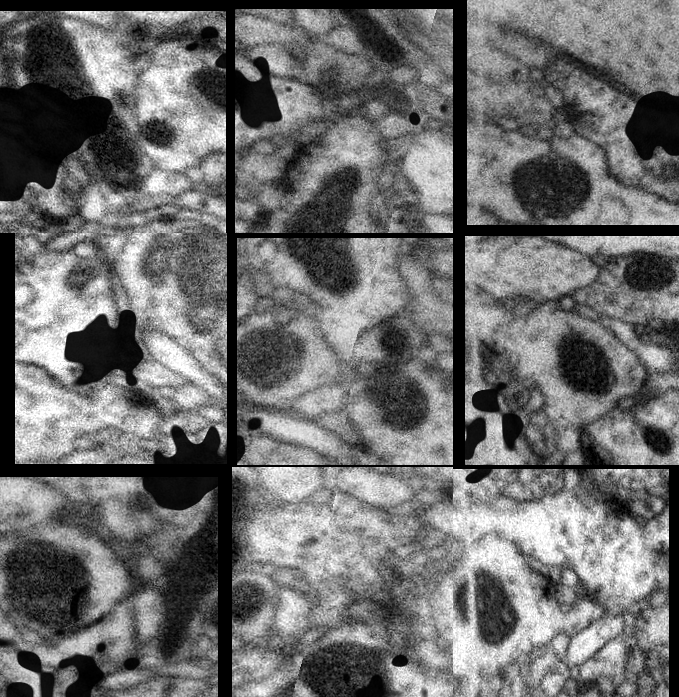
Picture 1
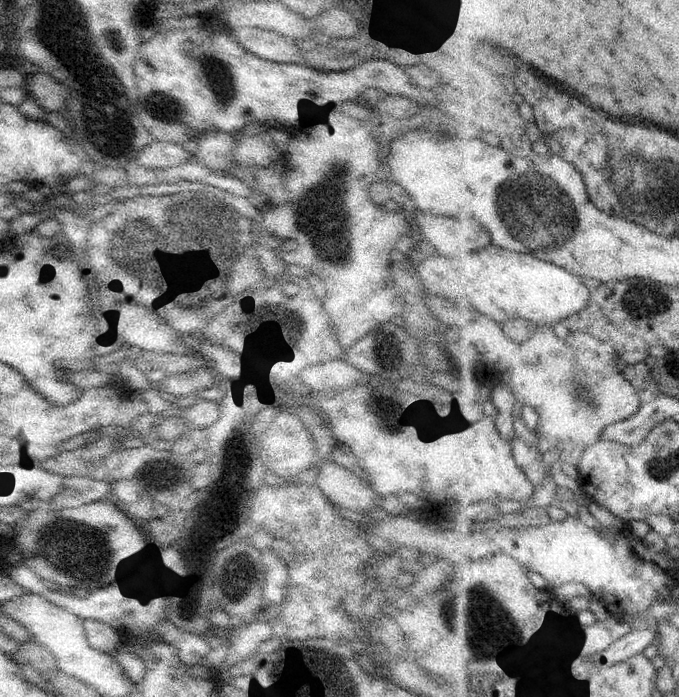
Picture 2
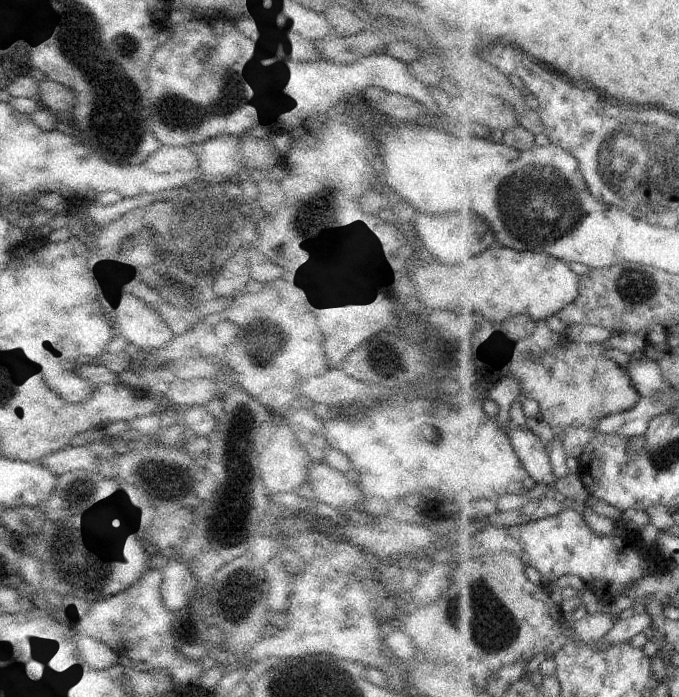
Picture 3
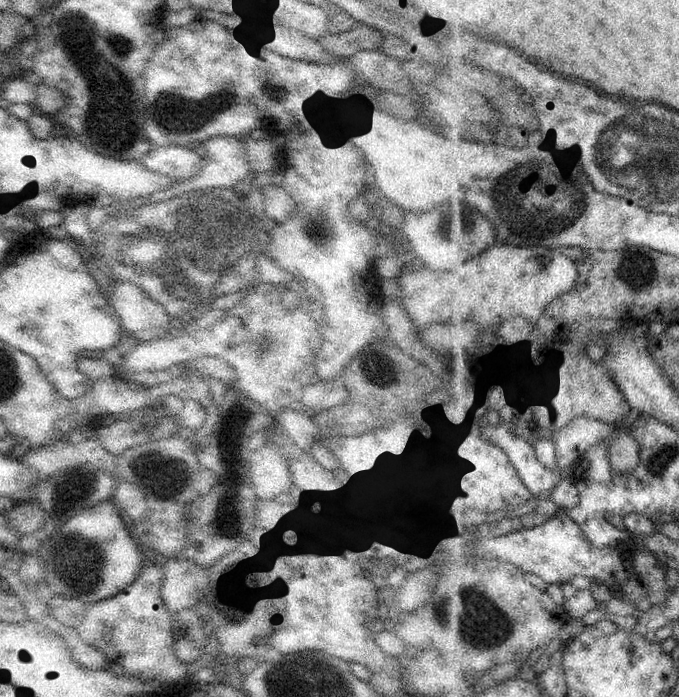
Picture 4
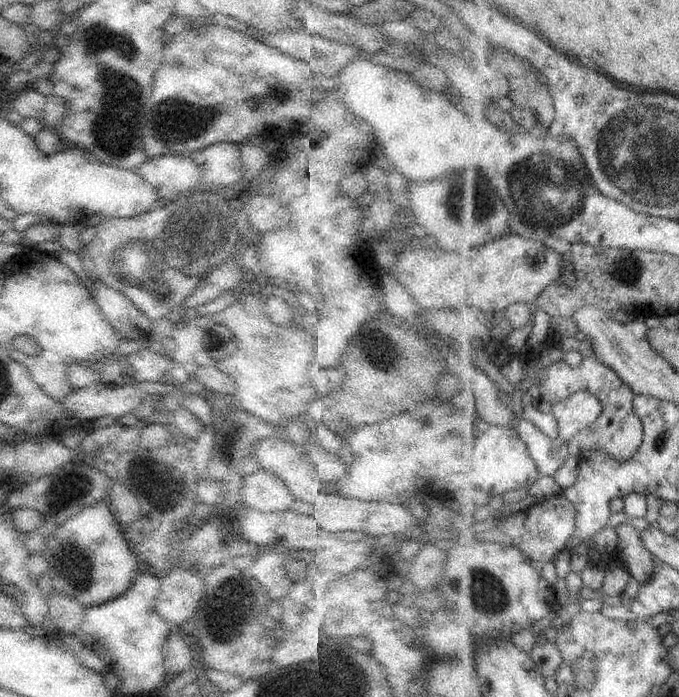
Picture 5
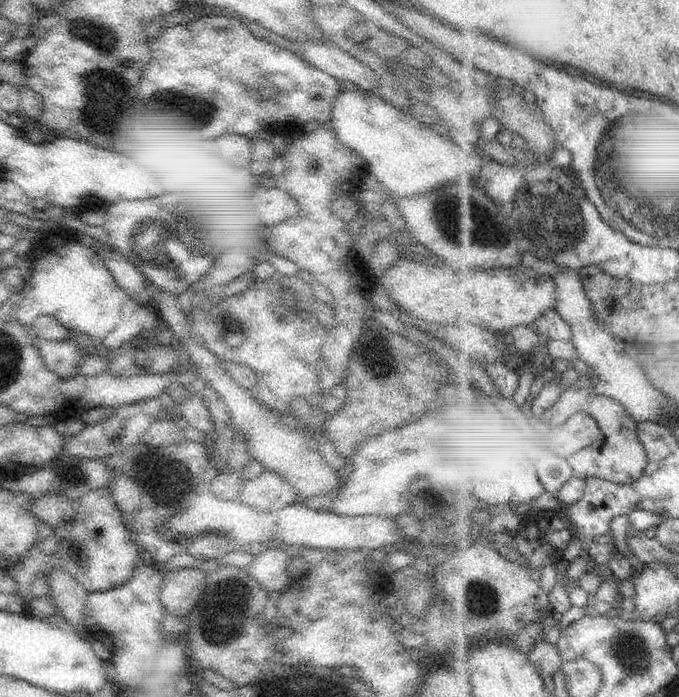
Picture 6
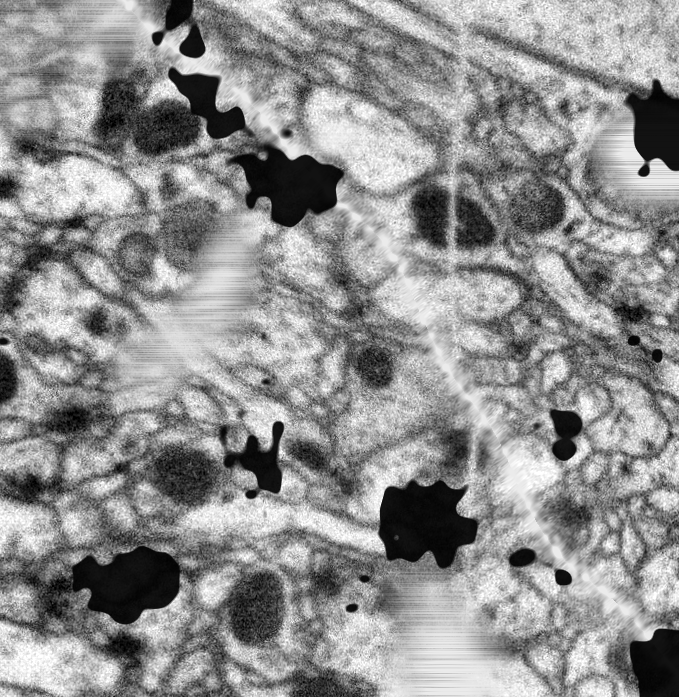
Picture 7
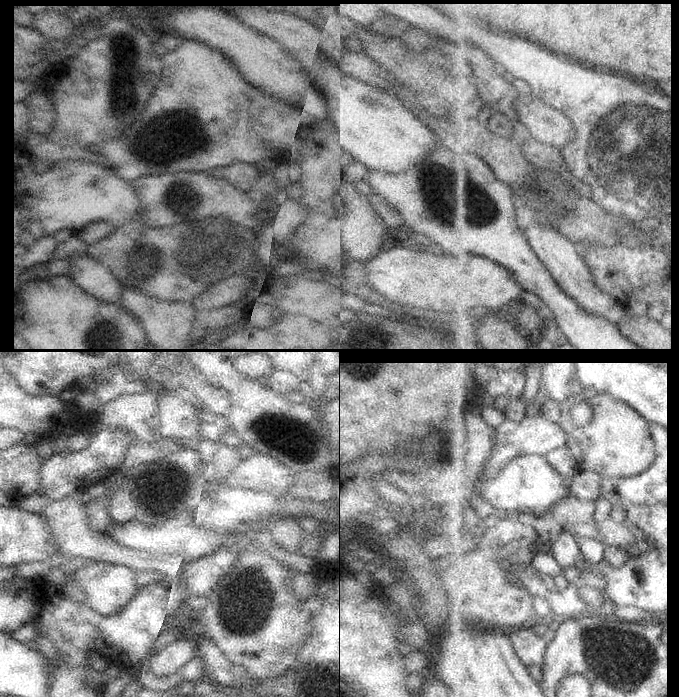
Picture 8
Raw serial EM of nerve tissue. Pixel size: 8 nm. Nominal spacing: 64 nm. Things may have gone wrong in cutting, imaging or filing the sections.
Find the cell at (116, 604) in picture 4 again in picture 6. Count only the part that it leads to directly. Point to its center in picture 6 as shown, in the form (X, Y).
(129, 622)

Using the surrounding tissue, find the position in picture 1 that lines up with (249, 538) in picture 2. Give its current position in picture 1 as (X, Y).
(256, 565)

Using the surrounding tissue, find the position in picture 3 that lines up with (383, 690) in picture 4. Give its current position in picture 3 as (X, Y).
(396, 692)

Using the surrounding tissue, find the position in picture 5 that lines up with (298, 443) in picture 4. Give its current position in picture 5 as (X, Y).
(304, 458)

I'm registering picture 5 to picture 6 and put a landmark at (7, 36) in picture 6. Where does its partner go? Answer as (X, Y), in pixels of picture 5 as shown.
(36, 44)

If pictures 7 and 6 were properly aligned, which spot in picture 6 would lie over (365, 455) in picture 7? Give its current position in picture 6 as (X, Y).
(360, 453)

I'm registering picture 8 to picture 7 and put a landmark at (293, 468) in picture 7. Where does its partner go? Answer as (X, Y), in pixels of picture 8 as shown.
(275, 456)

